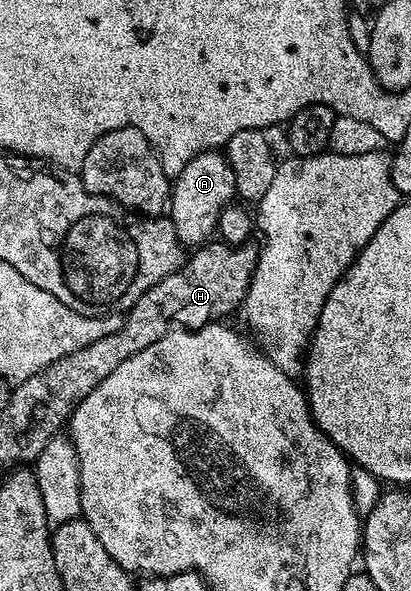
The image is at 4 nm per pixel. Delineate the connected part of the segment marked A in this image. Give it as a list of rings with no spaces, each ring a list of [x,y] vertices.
[[[211,151],[194,156],[188,167],[173,178],[168,206],[168,219],[183,246],[201,247],[215,236],[221,212],[232,205],[237,191],[234,172],[226,161],[225,152]]]

